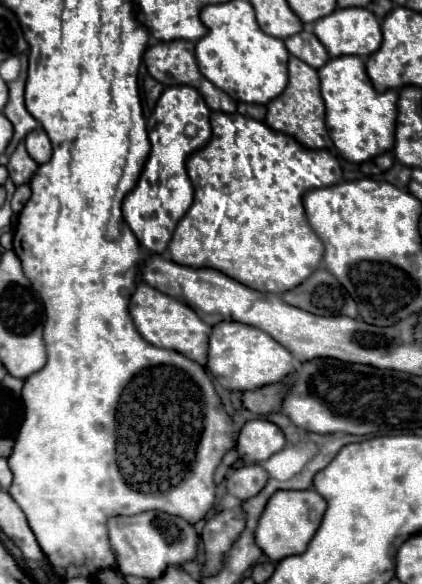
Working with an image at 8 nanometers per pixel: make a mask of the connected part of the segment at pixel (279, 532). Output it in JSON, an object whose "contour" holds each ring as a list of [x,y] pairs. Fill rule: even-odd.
{"contour":[[[304,489],[304,491],[280,491],[274,493],[258,521],[256,527],[256,545],[272,559],[280,561],[290,555],[304,553],[310,539],[314,537],[322,515],[326,511],[326,501],[314,491],[314,489]]]}

